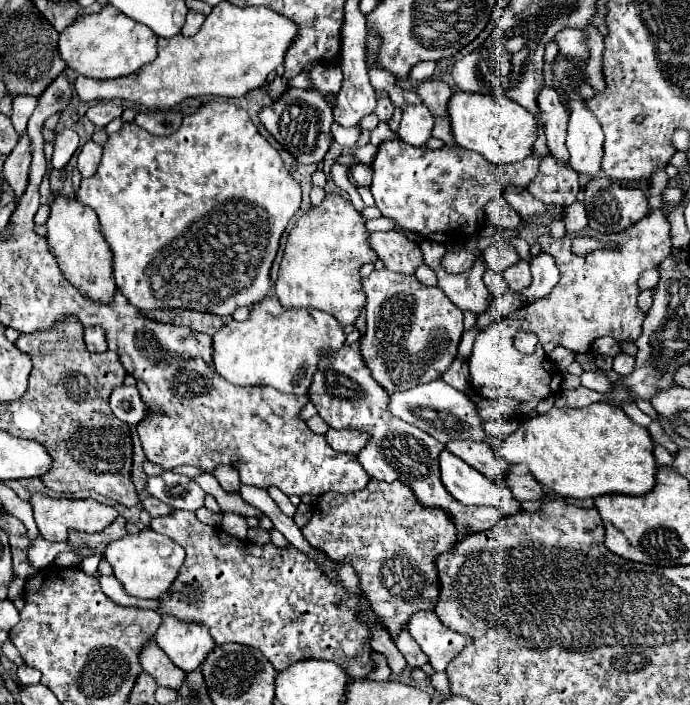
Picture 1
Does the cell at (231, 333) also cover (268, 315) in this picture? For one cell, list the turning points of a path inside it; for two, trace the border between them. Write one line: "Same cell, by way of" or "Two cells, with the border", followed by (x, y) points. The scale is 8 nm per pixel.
Same cell, by way of (252, 334)

